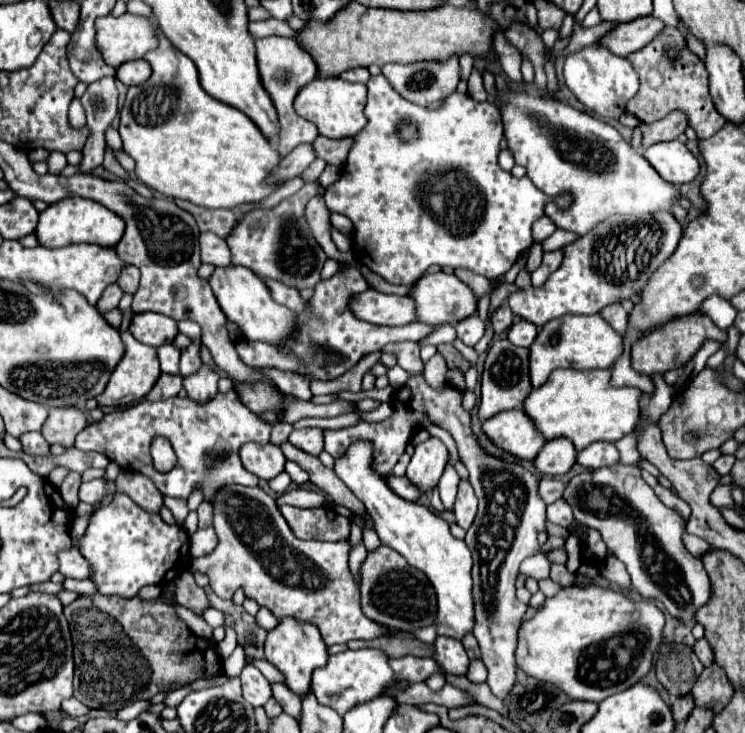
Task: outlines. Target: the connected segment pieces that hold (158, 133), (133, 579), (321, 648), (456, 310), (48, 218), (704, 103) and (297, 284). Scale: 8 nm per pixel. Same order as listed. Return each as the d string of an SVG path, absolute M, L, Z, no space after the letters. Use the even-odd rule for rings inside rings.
M161 32L159 46L145 54L153 74L147 82L129 88L123 110L119 114L119 136L123 150L135 160L139 182L169 198L189 200L205 208L235 208L247 202L259 202L269 196L275 186L265 184L265 176L279 164L277 150L267 142L259 128L239 110L209 96L197 78L193 60L181 54Z
M115 494L107 506L101 506L91 516L85 534L81 536L81 540L77 544L73 542L73 548L77 548L83 554L83 558L87 558L87 562L91 562L91 578L89 580L97 586L99 594L107 594L107 596L133 598L133 596L137 596L137 592L143 586L169 584L183 570L189 568L189 562L183 560L187 556L187 548L189 548L189 536L187 536L185 528L177 526L177 524L173 524L173 526L165 524L157 512L147 512L147 510L139 508L125 494Z
M283 618L277 628L267 634L265 640L265 658L285 676L285 684L297 696L307 696L311 692L311 674L315 668L327 664L327 646L313 624L297 622L291 618Z
M427 274L421 280L415 282L413 292L409 294L417 302L417 316L421 322L431 324L431 326L443 326L443 324L457 324L463 318L469 318L477 312L477 298L475 292L461 282L455 274Z
M65 198L51 204L45 212L39 214L39 226L37 226L39 244L45 248L61 248L79 242L115 246L121 240L123 232L125 232L125 222L119 216L115 216L105 206L87 198Z
M663 28L655 40L637 52L631 52L629 58L635 66L635 72L639 74L641 88L637 96L627 102L627 112L637 116L639 122L657 122L679 108L689 116L689 126L697 132L699 138L711 138L717 130L723 128L725 118L713 106L705 64L687 48L687 42L677 28Z
M309 182L297 194L289 196L271 210L253 210L249 214L243 214L235 230L227 236L233 264L247 266L257 276L287 282L291 288L297 290L313 288L321 280L321 268L327 256L319 248L319 244L313 242L303 210L307 200L317 194L317 186L319 186L317 182Z

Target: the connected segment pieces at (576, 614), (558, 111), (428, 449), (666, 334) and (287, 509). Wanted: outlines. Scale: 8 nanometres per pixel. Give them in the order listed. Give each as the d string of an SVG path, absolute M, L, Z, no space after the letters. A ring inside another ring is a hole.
M565 586L555 596L547 598L543 606L529 610L523 616L517 646L517 666L541 682L551 682L559 686L573 700L601 702L607 696L627 690L637 684L653 664L653 654L663 642L665 614L655 602L635 602L623 592L615 592L603 586Z
M497 90L497 100L509 150L513 158L517 156L515 162L527 170L527 178L549 198L563 192L573 194L573 204L567 210L559 210L553 200L545 204L545 216L549 216L557 228L581 236L609 214L645 216L661 208L671 210L671 204L677 202L677 186L665 182L651 170L649 162L637 154L613 126L565 102L531 96L525 90Z
M429 438L427 442L415 448L415 454L407 466L407 478L421 494L429 492L437 486L445 466L449 460L449 452L439 438Z
M691 314L685 318L677 318L669 324L663 324L663 330L655 330L653 334L645 336L631 348L631 368L639 374L653 376L653 374L665 374L669 370L685 366L697 350L703 346L705 340L715 340L715 342L725 342L725 332L719 330L707 316L703 314Z
M279 506L293 534L301 540L327 540L339 542L349 538L349 520L335 510L329 508L295 508L295 506Z

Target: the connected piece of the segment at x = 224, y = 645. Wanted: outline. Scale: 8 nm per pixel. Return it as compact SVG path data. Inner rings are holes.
M226 626L225 629L226 636L217 646L217 652L219 652L219 655L223 659L228 658L238 645L237 634L234 627Z

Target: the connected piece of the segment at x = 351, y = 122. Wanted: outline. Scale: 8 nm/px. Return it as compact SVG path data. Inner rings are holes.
M319 78L303 86L301 92L295 96L295 112L305 120L313 122L319 134L325 138L347 138L361 132L367 124L367 118L363 114L365 104L367 104L367 86L353 84L341 78Z

